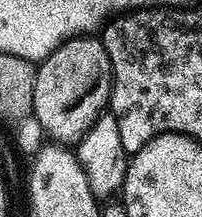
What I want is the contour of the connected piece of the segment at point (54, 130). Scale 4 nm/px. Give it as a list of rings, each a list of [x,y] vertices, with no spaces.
[[[82,35],[64,41],[51,55],[36,66],[35,95],[33,96],[32,116],[39,119],[46,138],[57,143],[76,143],[82,135],[95,123],[95,119],[106,112],[113,92],[113,72],[111,59],[107,59],[107,51],[103,47],[100,36]]]

